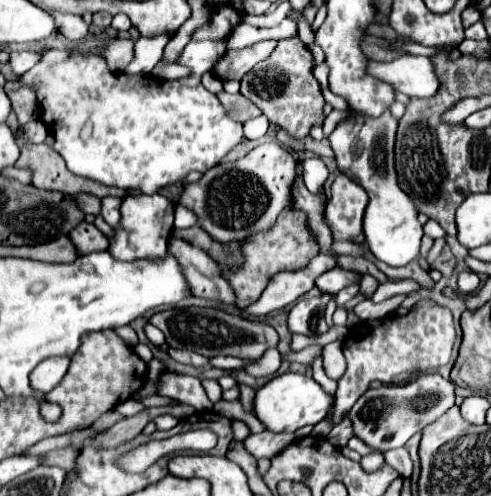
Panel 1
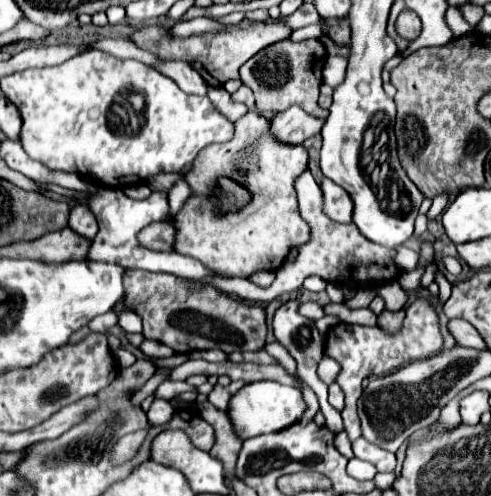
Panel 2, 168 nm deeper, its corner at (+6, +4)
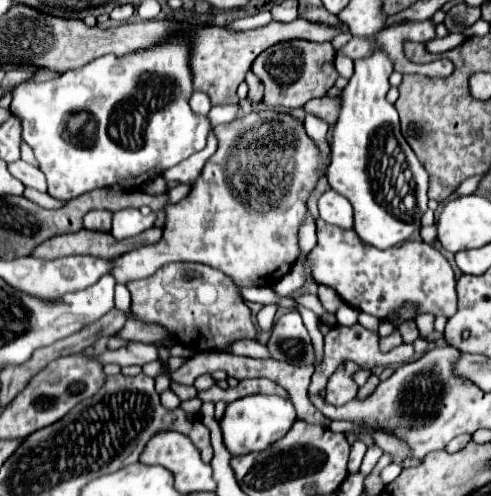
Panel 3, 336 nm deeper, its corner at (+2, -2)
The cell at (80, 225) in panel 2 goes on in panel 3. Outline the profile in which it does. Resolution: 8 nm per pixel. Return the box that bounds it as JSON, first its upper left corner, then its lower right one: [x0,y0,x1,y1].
[85,211,111,231]

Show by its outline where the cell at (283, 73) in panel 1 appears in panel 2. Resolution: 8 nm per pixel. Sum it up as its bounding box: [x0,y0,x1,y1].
[239,39,327,119]

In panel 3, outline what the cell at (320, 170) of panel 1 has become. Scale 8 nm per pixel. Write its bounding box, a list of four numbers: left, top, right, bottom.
[309,221,457,321]

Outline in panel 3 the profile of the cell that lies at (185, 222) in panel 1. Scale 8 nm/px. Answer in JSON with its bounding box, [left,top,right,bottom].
[163,131,217,185]

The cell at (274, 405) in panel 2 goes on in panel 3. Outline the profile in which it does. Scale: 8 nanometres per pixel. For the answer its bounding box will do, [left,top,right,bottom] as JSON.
[219,395,297,455]

